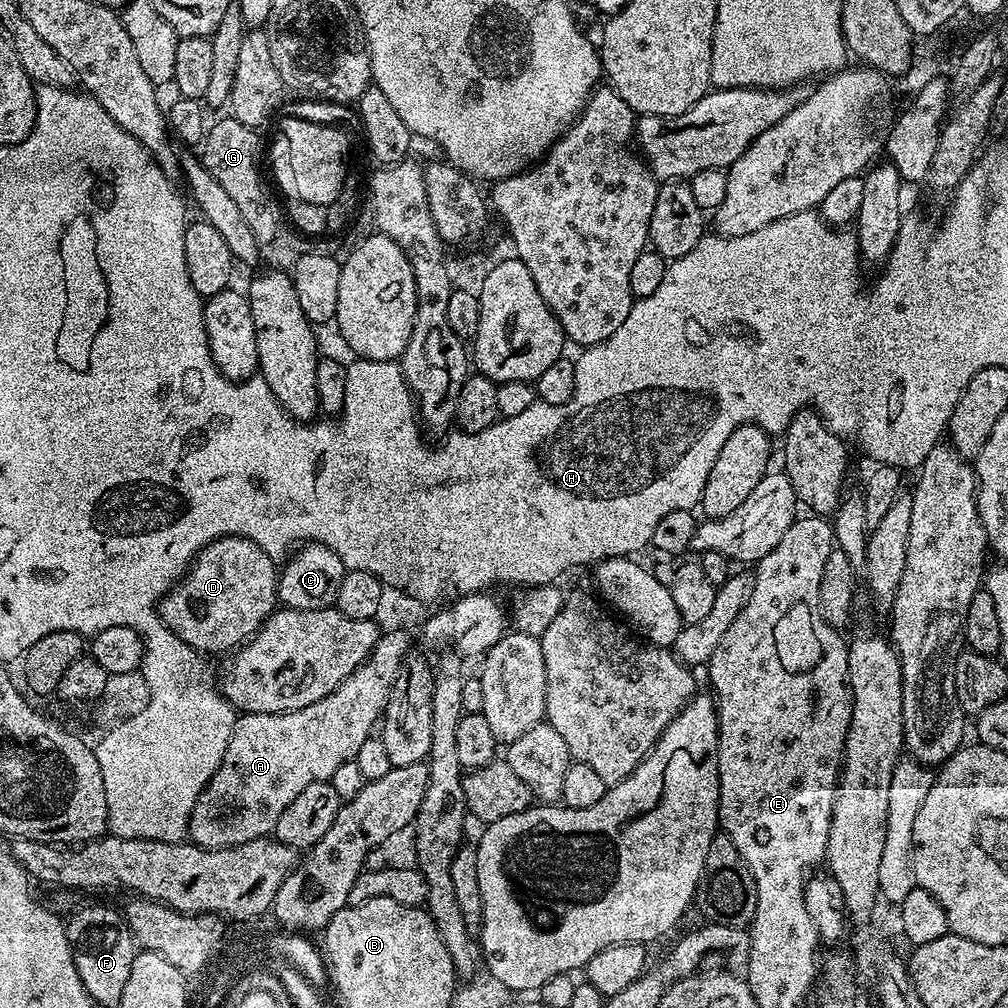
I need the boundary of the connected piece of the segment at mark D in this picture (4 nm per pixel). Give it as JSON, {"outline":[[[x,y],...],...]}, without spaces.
{"outline":[[[223,536],[197,555],[188,571],[158,602],[160,621],[201,654],[231,653],[251,640],[276,611],[278,564],[244,536]]]}

